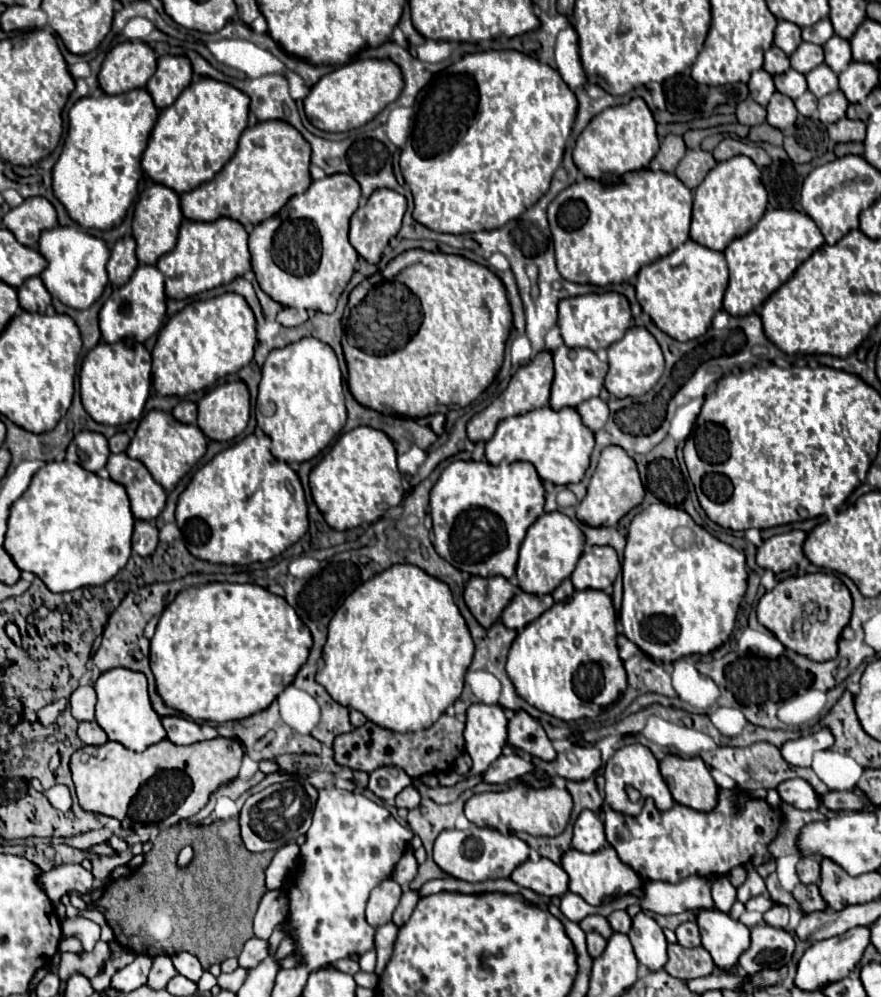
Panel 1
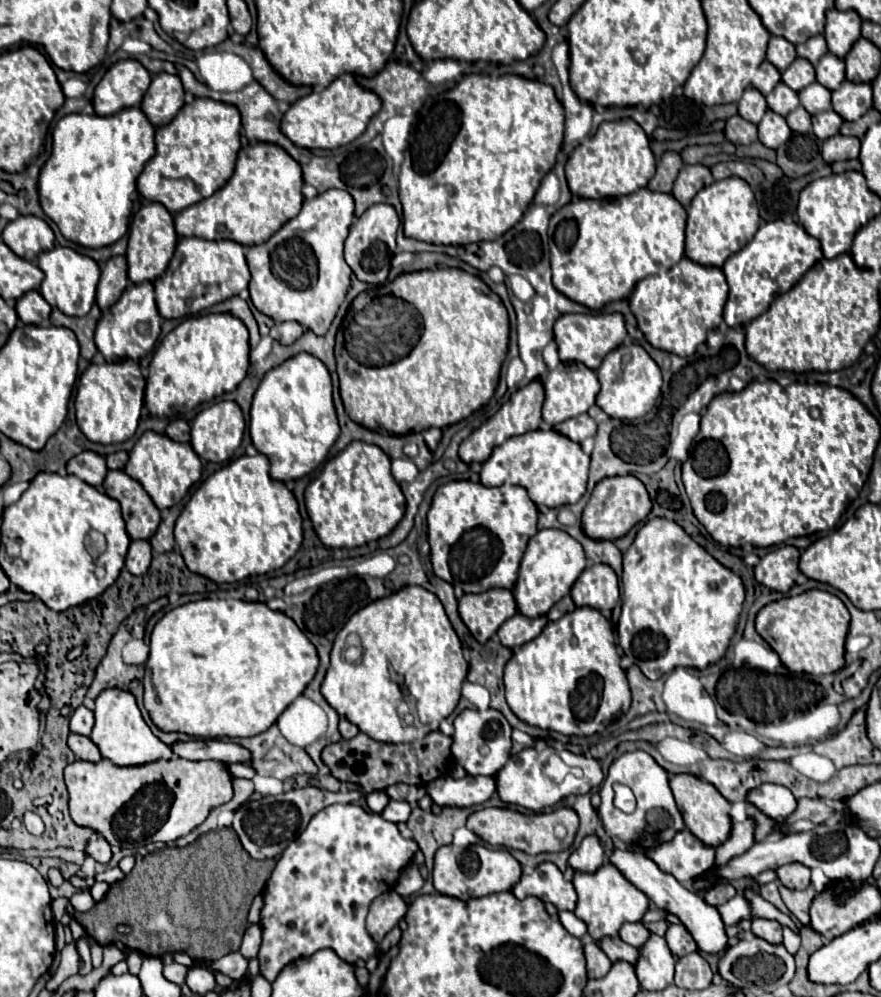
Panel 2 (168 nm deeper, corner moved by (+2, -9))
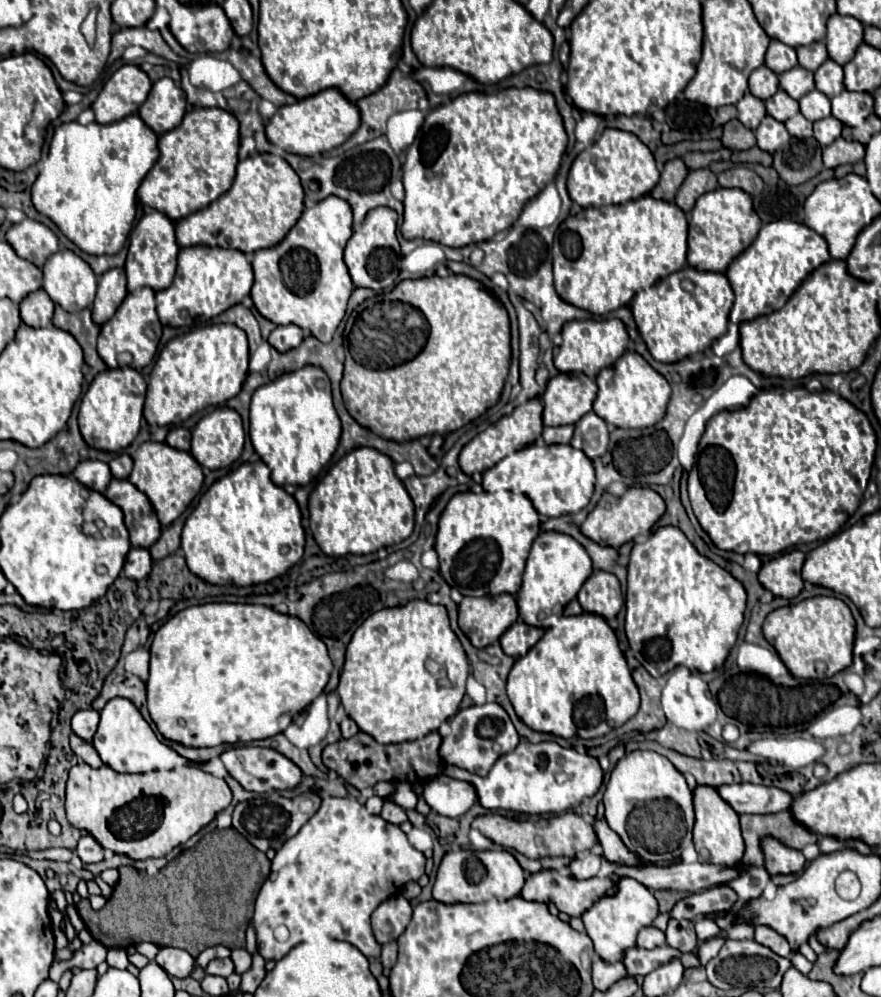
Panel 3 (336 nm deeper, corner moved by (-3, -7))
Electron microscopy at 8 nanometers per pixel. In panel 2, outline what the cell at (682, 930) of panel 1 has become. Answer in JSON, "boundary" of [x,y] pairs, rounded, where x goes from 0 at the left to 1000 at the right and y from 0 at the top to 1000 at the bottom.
{"boundary":[[[762,927],[755,935],[755,943],[757,943],[762,955],[771,961],[791,953],[791,947],[789,947],[787,939],[782,937],[782,933],[775,927]]]}

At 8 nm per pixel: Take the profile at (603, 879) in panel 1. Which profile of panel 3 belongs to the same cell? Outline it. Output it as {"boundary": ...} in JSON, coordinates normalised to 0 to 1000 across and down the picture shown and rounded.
{"boundary":[[[701,881],[699,895],[677,903],[672,911],[667,911],[661,917],[661,923],[663,923],[667,939],[674,945],[677,957],[688,965],[701,965],[706,963],[706,957],[711,951],[722,949],[724,933],[731,929],[738,929],[745,917],[747,917],[747,905],[733,889],[729,889],[720,881]]]}

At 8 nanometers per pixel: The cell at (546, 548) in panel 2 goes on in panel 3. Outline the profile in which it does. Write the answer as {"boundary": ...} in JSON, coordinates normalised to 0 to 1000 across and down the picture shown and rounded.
{"boundary":[[[613,534],[604,546],[593,590],[586,596],[590,620],[602,628],[624,630],[636,618],[640,608],[654,600],[663,582],[672,576],[672,564],[663,548],[638,534]]]}

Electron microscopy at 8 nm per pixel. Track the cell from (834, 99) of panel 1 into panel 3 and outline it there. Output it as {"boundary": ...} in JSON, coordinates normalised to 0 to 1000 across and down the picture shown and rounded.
{"boundary":[[[940,116],[940,118],[933,118],[933,120],[924,122],[924,138],[933,146],[944,144],[949,138],[953,138],[953,134],[956,134],[956,122],[947,116]]]}

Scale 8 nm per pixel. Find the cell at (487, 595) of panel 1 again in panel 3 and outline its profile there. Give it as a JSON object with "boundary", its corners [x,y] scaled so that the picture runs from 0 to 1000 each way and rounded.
{"boundary":[[[565,596],[565,598],[547,598],[547,600],[536,600],[536,598],[529,598],[524,604],[522,604],[522,630],[524,634],[533,640],[533,644],[543,650],[549,650],[558,644],[563,644],[577,628],[581,628],[583,624],[588,622],[588,608],[586,608],[586,602],[581,596]]]}

